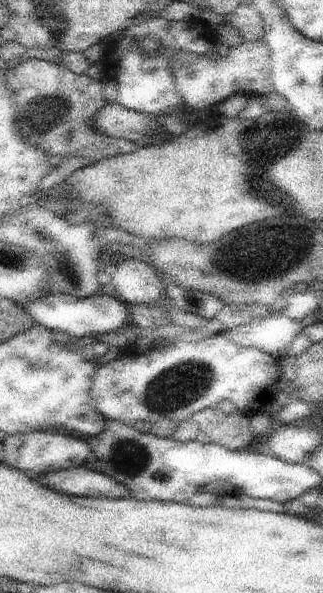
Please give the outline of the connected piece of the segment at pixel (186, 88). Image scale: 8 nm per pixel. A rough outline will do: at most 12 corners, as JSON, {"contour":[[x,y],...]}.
{"contour":[[264,40],[219,59],[181,49],[169,65],[185,106],[274,90]]}

